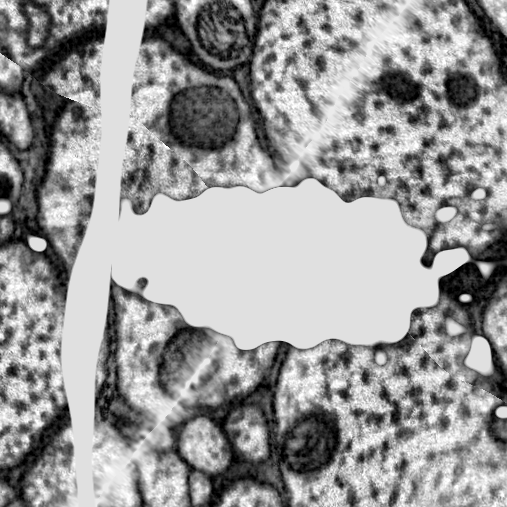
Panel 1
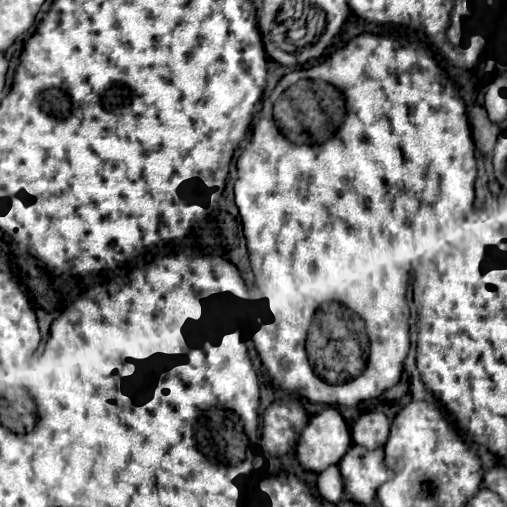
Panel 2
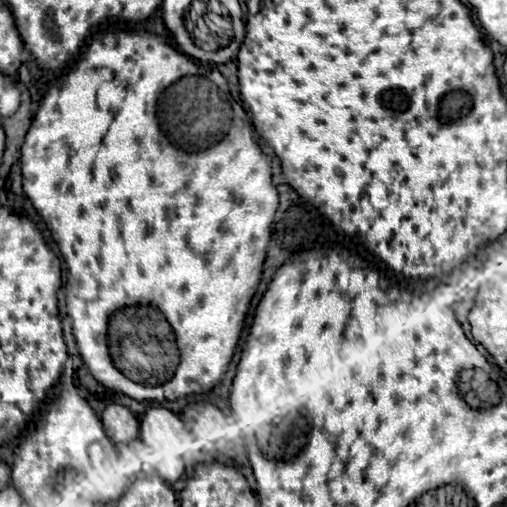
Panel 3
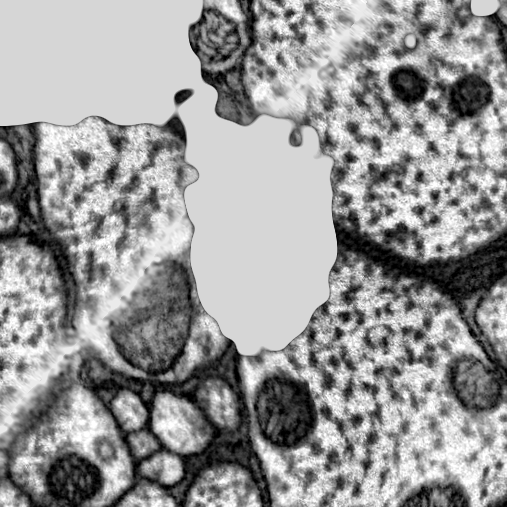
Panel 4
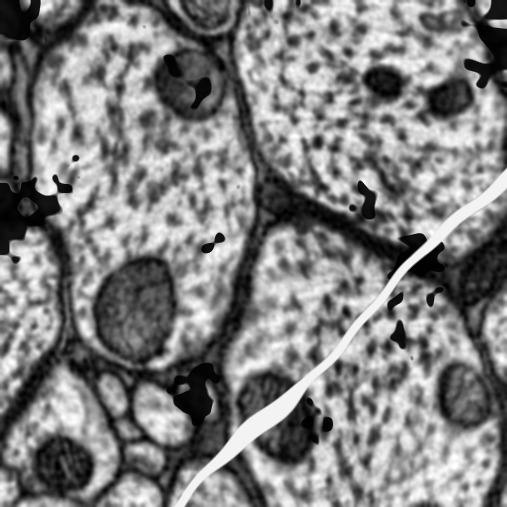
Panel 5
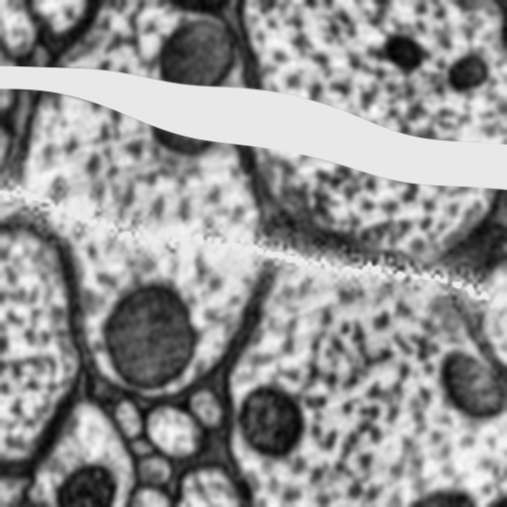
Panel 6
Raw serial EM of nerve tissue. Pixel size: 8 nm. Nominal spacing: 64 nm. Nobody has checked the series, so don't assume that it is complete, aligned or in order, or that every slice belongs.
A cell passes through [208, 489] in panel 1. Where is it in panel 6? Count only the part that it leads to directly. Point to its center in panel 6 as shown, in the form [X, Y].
[156, 470]

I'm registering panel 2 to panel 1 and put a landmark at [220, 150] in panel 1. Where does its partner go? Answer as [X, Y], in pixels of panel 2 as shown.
[288, 151]

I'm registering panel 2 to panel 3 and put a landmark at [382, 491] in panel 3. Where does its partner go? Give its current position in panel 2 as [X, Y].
[125, 499]

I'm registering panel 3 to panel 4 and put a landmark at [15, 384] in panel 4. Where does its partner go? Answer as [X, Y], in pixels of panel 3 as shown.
[12, 359]

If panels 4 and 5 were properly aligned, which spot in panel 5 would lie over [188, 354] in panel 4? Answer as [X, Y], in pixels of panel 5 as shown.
[171, 353]

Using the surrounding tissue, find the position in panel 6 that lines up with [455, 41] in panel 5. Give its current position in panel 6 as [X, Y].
[473, 22]

